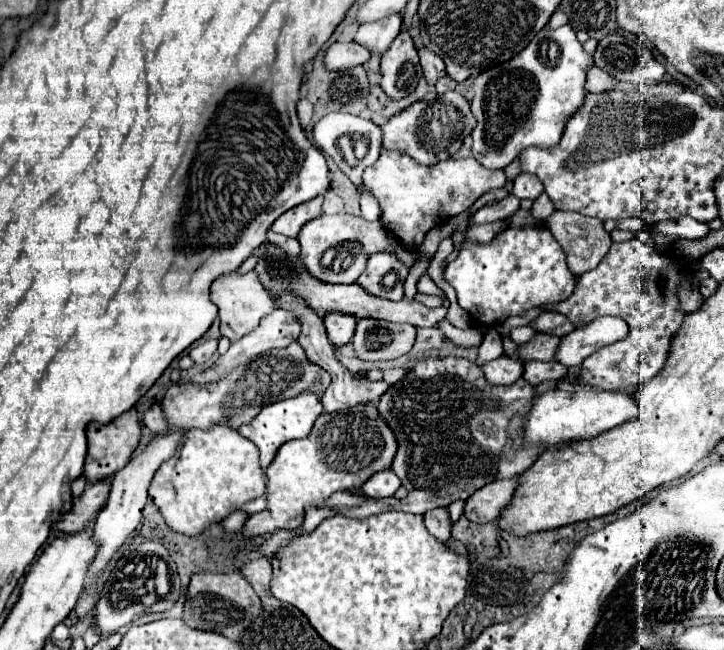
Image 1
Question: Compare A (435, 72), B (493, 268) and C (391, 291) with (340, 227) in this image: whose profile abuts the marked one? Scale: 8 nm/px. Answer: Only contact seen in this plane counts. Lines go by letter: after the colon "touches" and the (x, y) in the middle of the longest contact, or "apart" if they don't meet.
A: apart
B: apart
C: touches (368, 259)

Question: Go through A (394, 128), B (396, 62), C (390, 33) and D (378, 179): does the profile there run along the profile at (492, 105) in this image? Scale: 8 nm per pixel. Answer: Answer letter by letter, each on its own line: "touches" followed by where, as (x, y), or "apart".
A: touches (474, 118)
B: apart
C: apart
D: touches (484, 165)

